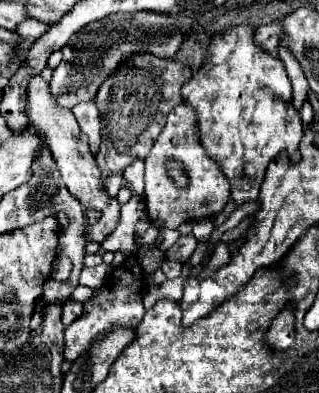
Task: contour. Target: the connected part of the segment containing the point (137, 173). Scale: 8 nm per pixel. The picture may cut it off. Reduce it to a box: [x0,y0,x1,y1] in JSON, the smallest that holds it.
[124,160,144,194]

